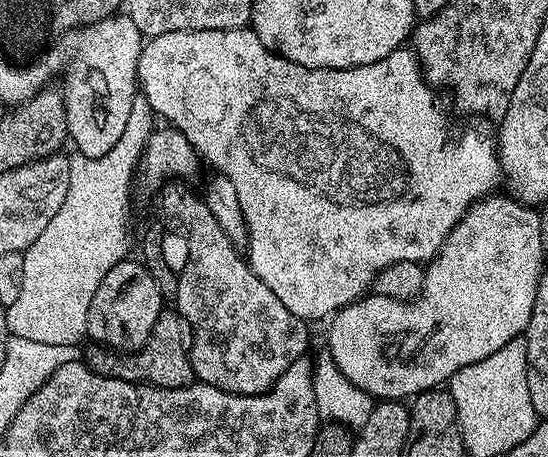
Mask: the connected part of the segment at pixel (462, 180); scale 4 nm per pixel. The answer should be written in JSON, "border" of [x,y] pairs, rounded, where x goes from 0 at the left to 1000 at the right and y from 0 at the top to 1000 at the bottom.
{"border":[[[443,61],[440,66],[338,66],[336,70],[299,70],[292,79],[272,85],[261,98],[255,123],[252,125],[248,188],[255,199],[257,212],[266,217],[266,225],[274,230],[274,239],[281,243],[290,260],[296,258],[297,269],[308,271],[316,282],[327,284],[361,335],[363,348],[370,357],[385,354],[389,370],[400,381],[416,385],[416,394],[423,394],[425,409],[431,411],[431,438],[438,438],[438,464],[445,473],[445,490],[449,492],[449,534],[445,540],[447,562],[456,575],[456,591],[467,604],[474,604],[474,613],[482,613],[482,621],[489,621],[489,630],[504,650],[518,663],[518,674],[526,674],[526,683],[533,683],[542,696],[553,700],[568,700],[566,696],[600,698],[604,691],[626,678],[639,661],[648,661],[651,652],[662,650],[681,628],[682,615],[688,613],[690,600],[701,595],[712,580],[724,573],[761,573],[765,578],[783,578],[790,565],[803,551],[803,543],[810,534],[810,525],[825,508],[825,499],[832,499],[832,490],[850,470],[854,455],[872,435],[900,427],[912,407],[916,389],[916,363],[909,357],[909,322],[905,302],[900,291],[894,293],[887,284],[850,284],[845,293],[821,293],[821,267],[814,260],[814,241],[807,234],[807,223],[797,214],[794,190],[786,188],[777,175],[777,164],[770,158],[770,144],[763,138],[763,125],[755,118],[754,107],[735,105],[719,109],[708,123],[701,123],[701,131],[686,131],[686,140],[657,140],[650,149],[628,149],[626,153],[593,153],[591,149],[562,149],[540,140],[524,127],[513,127],[507,118],[498,118],[482,96],[474,96],[471,81],[464,77],[462,63]]]}

